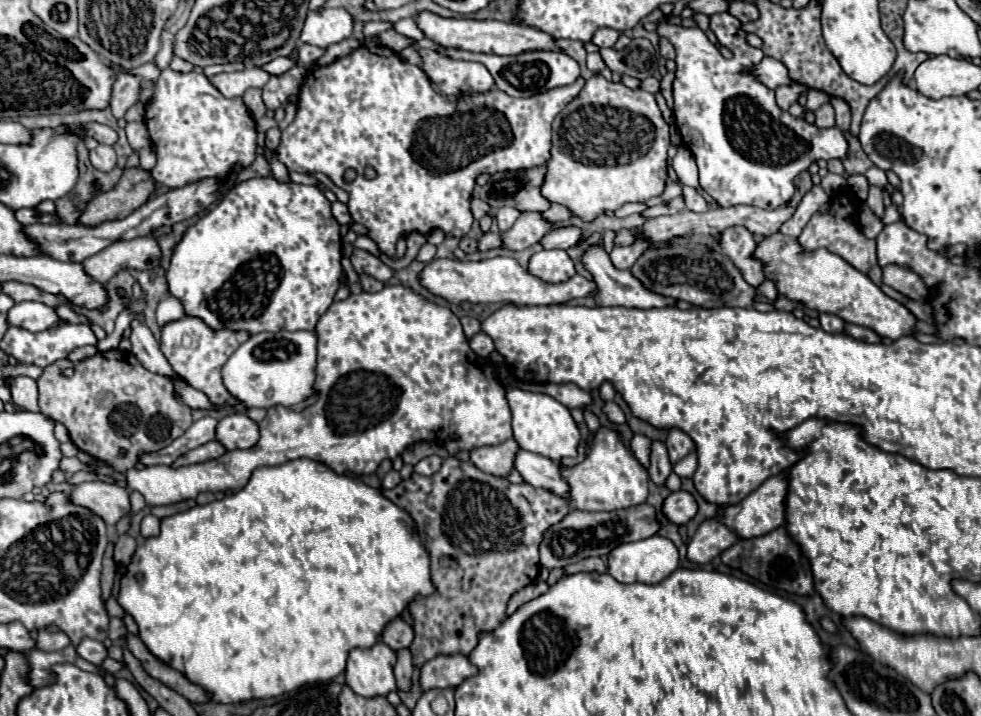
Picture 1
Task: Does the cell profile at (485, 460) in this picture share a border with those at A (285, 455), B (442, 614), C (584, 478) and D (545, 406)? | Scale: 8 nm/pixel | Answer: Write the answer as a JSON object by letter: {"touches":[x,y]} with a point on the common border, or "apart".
{"A":{"touches":[491,445]},"B":{"touches":[486,472]},"C":"apart","D":{"touches":[516,442]}}

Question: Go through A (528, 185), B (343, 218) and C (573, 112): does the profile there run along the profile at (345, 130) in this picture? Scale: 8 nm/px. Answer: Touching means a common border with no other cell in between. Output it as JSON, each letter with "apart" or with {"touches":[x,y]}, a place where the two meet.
{"A":{"touches":[518,169]},"B":{"touches":[350,212]},"C":{"touches":[554,120]}}

